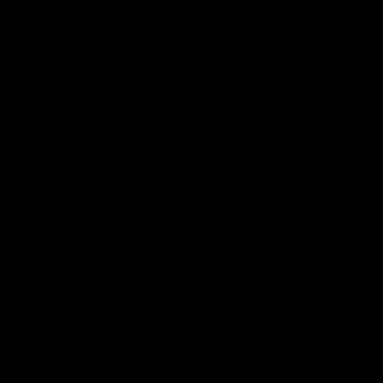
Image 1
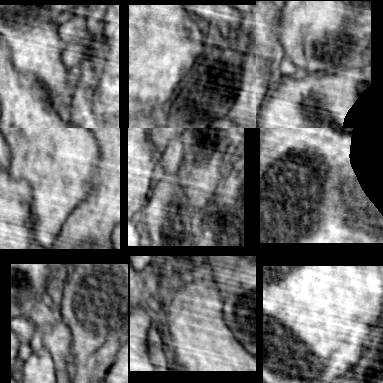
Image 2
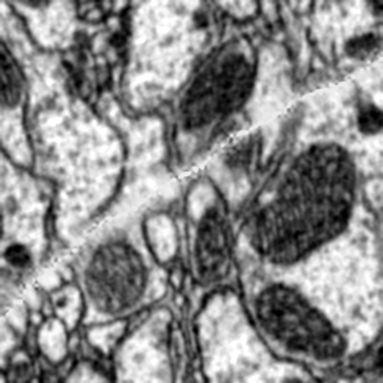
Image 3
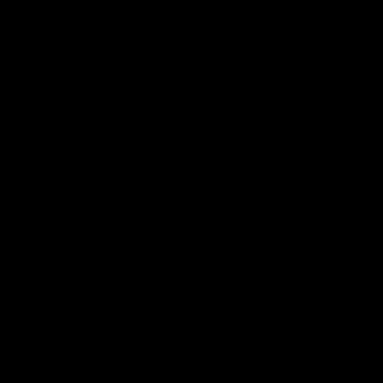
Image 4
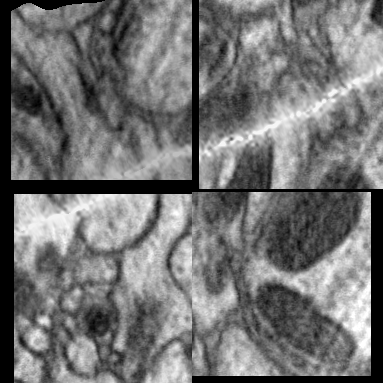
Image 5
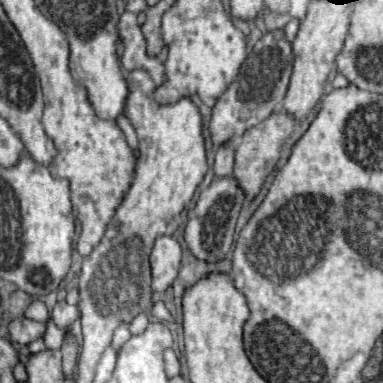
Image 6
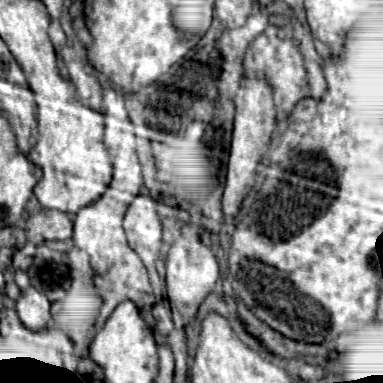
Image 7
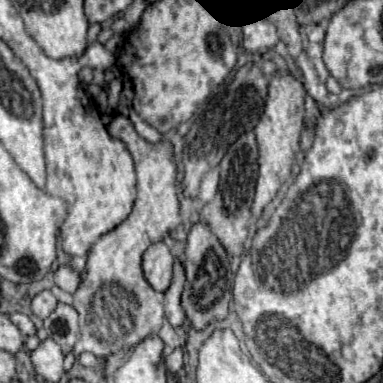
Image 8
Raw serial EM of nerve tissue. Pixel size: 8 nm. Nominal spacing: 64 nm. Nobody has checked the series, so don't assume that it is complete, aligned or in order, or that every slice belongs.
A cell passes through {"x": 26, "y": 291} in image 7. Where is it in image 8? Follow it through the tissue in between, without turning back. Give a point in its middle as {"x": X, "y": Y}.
{"x": 48, "y": 361}

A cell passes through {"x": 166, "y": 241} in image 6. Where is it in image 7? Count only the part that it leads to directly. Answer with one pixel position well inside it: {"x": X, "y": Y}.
{"x": 142, "y": 225}

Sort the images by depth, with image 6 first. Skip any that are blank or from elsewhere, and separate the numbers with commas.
6, 2, 3, 8, 5, 7

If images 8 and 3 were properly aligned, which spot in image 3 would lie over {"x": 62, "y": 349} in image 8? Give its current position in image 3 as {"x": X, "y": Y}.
{"x": 66, "y": 322}

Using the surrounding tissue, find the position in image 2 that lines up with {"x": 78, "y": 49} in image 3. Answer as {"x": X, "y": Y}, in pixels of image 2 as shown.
{"x": 52, "y": 64}

